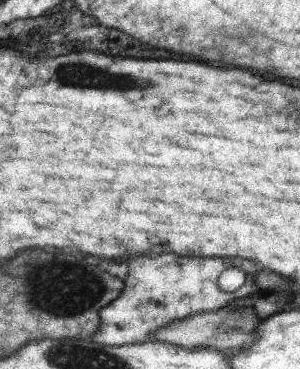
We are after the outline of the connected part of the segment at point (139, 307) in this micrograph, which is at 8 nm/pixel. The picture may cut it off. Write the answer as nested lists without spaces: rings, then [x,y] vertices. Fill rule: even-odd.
[[[159,255],[159,257],[139,257],[129,263],[126,287],[117,300],[101,310],[99,329],[91,333],[91,338],[101,345],[135,345],[152,341],[151,335],[173,323],[197,313],[217,311],[233,306],[232,301],[253,295],[259,291],[255,285],[255,275],[259,267],[251,261],[225,257],[225,259],[203,259],[203,257],[177,257],[177,255]],[[229,267],[239,267],[245,271],[245,285],[234,293],[223,293],[217,287],[217,277]]]

